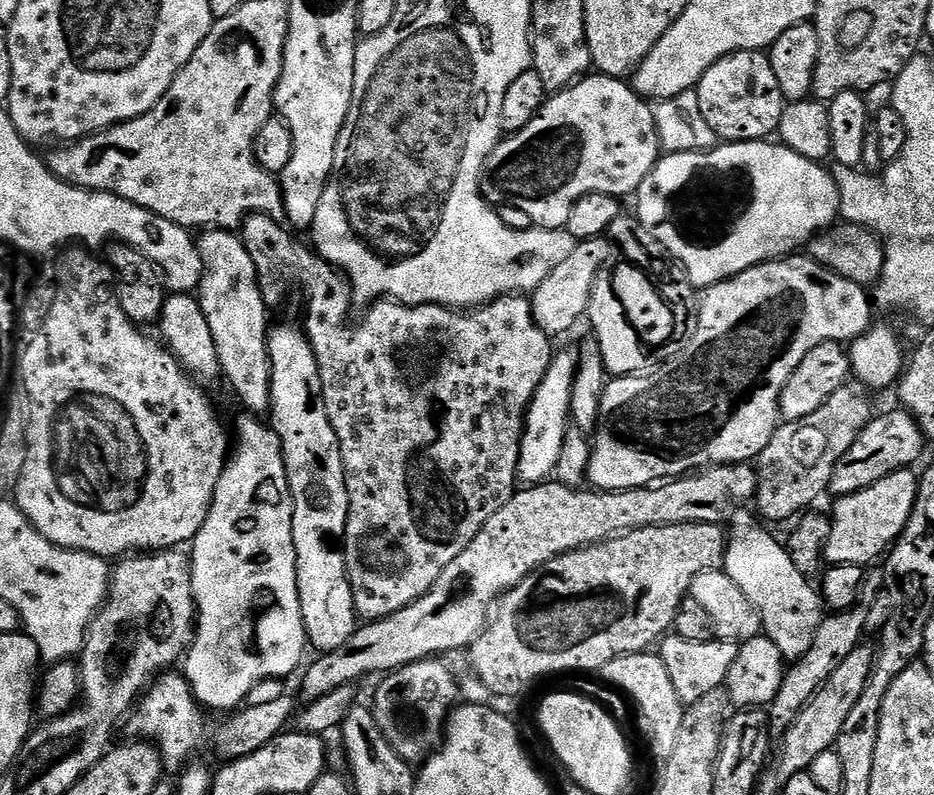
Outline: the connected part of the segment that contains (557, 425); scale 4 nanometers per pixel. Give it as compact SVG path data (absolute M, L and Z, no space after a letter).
M553 355L552 362L540 379L532 400L528 403L528 415L524 417L524 434L520 438L520 457L516 467L517 477L525 485L531 486L547 481L555 473L558 454L564 445L566 429L570 424L570 394L572 375L576 373L573 357Z

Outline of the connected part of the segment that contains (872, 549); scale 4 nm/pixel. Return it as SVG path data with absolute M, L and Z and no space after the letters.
M899 468L897 472L886 474L878 482L874 482L856 492L846 492L839 497L840 500L832 508L832 525L826 528L826 539L822 544L822 556L829 565L833 564L859 564L868 566L871 560L877 560L887 553L890 545L903 530L916 501L916 485L918 476L915 471Z

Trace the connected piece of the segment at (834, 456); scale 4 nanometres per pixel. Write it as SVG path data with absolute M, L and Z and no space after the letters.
M859 382L846 383L826 403L818 406L818 410L814 410L814 414L806 414L806 418L789 420L777 427L776 433L766 442L766 446L754 461L756 470L754 503L757 508L755 511L761 517L764 515L765 521L788 520L807 504L814 503L823 494L824 488L826 492L826 489L831 485L834 466L838 462L838 458L842 458L844 451L853 444L860 431L873 418L872 400L868 396L871 396L869 389L865 388L863 384Z

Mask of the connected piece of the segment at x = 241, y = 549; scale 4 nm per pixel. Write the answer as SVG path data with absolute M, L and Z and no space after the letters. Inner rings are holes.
M244 414L244 417L236 424L236 449L231 449L227 457L220 480L216 483L216 489L212 495L212 504L208 507L208 516L201 526L195 540L191 541L190 563L192 565L192 597L196 600L196 618L194 621L194 635L183 657L182 675L192 688L196 701L205 709L224 708L220 710L236 710L249 699L251 690L263 682L279 681L279 676L288 676L296 667L301 667L300 659L304 656L304 648L308 644L308 635L304 629L300 604L296 594L296 551L292 545L292 495L288 489L288 479L284 469L284 456L280 452L280 439L276 432L263 419L252 414Z

